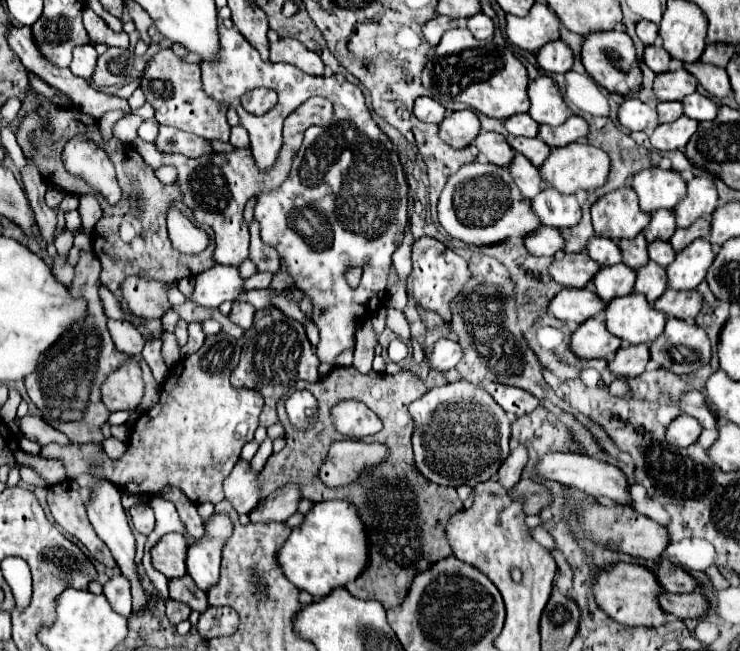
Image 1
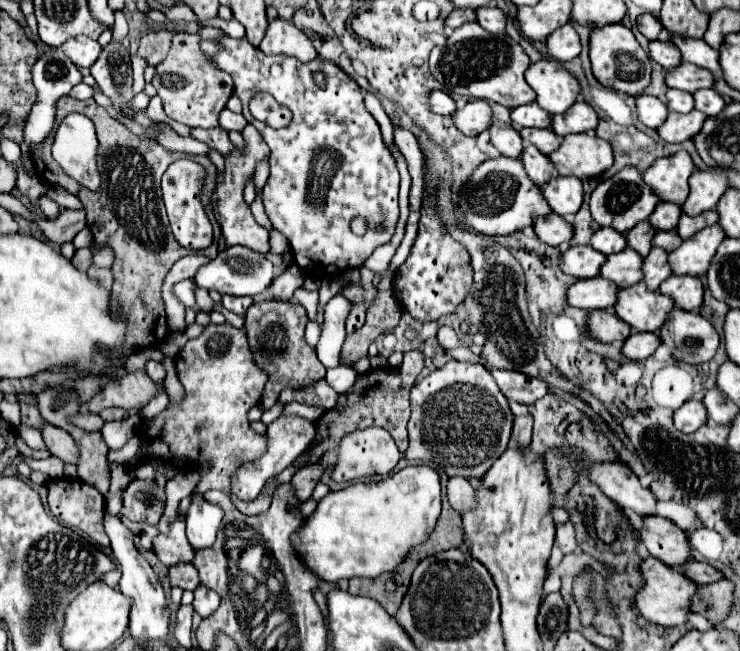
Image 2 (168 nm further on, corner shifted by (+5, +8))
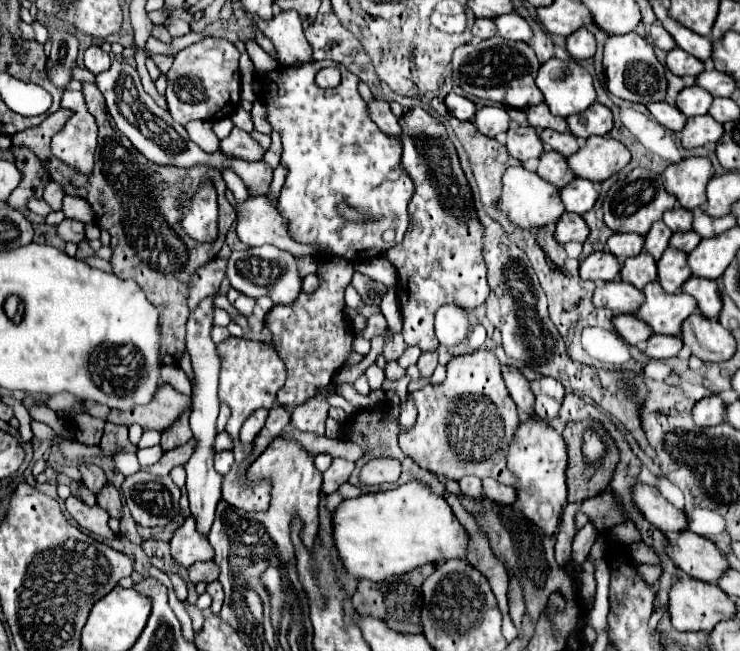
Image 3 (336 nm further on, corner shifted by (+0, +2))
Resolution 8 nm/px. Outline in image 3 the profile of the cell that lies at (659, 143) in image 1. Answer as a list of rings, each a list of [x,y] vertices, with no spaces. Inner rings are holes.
[[[711,115],[689,117],[685,129],[681,131],[681,143],[685,149],[695,149],[707,143],[717,143],[723,135],[723,125],[717,123]]]

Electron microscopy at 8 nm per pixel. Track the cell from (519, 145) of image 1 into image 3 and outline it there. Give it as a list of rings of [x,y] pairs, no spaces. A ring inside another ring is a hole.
[[[543,129],[543,131],[539,133],[539,137],[541,137],[541,141],[545,143],[547,149],[561,151],[565,157],[573,155],[573,153],[579,149],[579,141],[577,141],[577,137],[571,135],[569,131],[565,131],[565,133],[557,133],[557,131],[553,131],[553,129]]]

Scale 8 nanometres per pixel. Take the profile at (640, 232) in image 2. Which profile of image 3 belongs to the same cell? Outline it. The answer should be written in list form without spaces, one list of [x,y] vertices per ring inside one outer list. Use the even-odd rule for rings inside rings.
[[[663,221],[653,223],[653,227],[649,229],[649,233],[645,235],[645,251],[653,255],[653,259],[661,259],[663,251],[669,245],[673,231],[669,231],[669,227]]]

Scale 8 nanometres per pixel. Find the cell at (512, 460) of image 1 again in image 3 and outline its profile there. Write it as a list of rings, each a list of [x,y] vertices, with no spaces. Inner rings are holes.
[[[505,369],[503,379],[505,379],[507,391],[513,397],[519,413],[533,415],[535,413],[535,395],[529,387],[529,381],[523,377],[523,373],[519,369]]]

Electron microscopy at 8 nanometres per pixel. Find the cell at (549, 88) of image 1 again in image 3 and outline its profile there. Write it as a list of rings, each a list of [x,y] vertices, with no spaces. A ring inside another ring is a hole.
[[[549,59],[541,65],[537,87],[545,95],[553,115],[569,117],[585,111],[595,99],[593,77],[575,59]]]

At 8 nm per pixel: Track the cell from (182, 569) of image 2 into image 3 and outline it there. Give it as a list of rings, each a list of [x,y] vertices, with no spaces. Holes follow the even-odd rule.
[[[207,561],[207,563],[195,563],[189,567],[189,579],[193,583],[199,583],[199,581],[205,581],[205,583],[211,583],[219,577],[219,567],[213,563],[213,561]]]

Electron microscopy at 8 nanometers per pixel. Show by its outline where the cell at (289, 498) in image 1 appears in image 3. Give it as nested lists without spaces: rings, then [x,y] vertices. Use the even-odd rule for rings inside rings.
[[[333,459],[331,467],[323,473],[323,491],[327,495],[335,493],[349,479],[349,475],[353,473],[353,469],[355,469],[355,463],[351,463],[351,461]]]

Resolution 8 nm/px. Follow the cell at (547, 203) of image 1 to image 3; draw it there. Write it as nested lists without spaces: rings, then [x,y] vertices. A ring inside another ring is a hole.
[[[573,179],[573,183],[569,183],[569,187],[561,189],[561,199],[565,203],[565,209],[577,215],[587,213],[589,209],[593,209],[595,201],[597,201],[599,193],[595,189],[595,183],[591,183],[589,179]]]

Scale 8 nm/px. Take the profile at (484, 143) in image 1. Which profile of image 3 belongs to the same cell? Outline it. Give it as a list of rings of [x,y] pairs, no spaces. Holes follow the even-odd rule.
[[[511,123],[507,131],[507,149],[511,157],[519,161],[527,161],[543,153],[543,143],[531,125]]]

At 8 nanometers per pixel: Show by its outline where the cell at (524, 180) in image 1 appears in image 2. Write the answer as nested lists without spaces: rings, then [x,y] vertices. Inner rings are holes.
[[[526,145],[522,155],[520,155],[522,163],[524,163],[524,169],[528,173],[528,177],[538,185],[542,187],[544,183],[548,183],[552,177],[556,177],[556,169],[552,165],[552,161],[548,159],[548,155],[542,155],[534,145]]]

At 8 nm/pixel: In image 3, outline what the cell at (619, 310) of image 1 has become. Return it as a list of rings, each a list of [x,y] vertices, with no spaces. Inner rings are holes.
[[[653,281],[645,289],[645,303],[635,313],[641,321],[649,323],[655,333],[681,335],[681,323],[697,311],[697,301],[685,293],[665,293],[663,287]]]

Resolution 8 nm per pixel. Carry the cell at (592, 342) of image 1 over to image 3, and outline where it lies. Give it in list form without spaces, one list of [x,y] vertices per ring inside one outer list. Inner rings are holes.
[[[617,315],[613,319],[613,325],[629,345],[643,345],[653,335],[653,331],[649,331],[649,325],[641,323],[641,319],[635,315]]]

